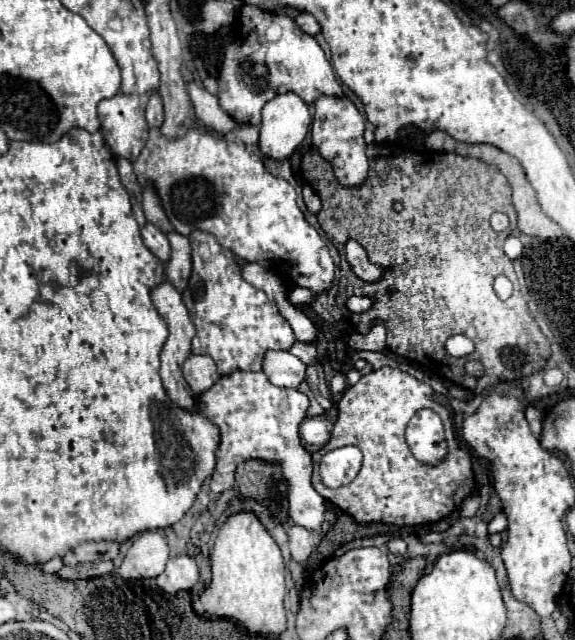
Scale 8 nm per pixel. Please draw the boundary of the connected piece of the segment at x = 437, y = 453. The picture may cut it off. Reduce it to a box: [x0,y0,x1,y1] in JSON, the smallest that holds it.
[407,408,447,464]

